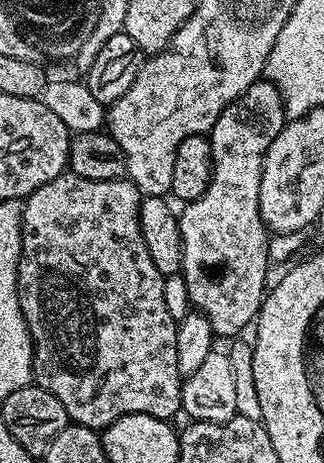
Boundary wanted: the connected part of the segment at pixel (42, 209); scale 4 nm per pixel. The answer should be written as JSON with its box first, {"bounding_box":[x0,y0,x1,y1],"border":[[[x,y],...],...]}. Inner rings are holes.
{"bounding_box":[17,173,183,429],"border":[[[66,173],[60,175],[55,181],[47,181],[47,185],[39,185],[39,189],[32,191],[23,200],[23,206],[21,208],[21,256],[19,257],[19,269],[17,270],[17,296],[19,297],[19,305],[23,309],[23,317],[27,321],[27,329],[33,338],[33,346],[35,348],[33,374],[35,376],[35,383],[36,386],[47,389],[55,397],[59,397],[59,402],[63,404],[63,409],[67,409],[70,420],[78,427],[104,429],[110,427],[116,419],[124,415],[150,415],[156,419],[169,421],[172,420],[171,417],[173,414],[178,414],[181,411],[181,385],[183,376],[177,364],[177,350],[175,349],[178,320],[173,319],[171,313],[167,313],[167,301],[163,297],[163,285],[165,284],[166,276],[161,275],[159,269],[155,269],[155,261],[151,257],[151,253],[147,251],[147,245],[143,241],[143,233],[139,225],[139,209],[141,208],[142,198],[143,196],[137,190],[137,186],[128,178],[116,179],[115,181],[91,181],[87,177],[79,177],[72,173]]]}

